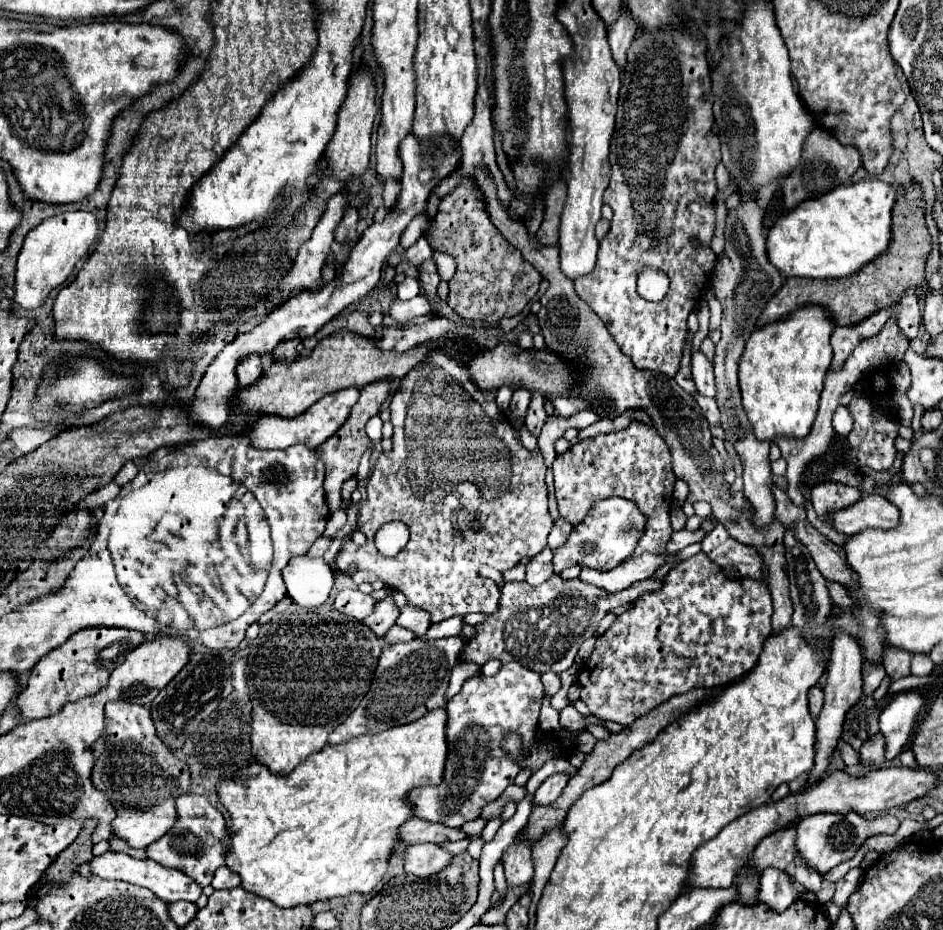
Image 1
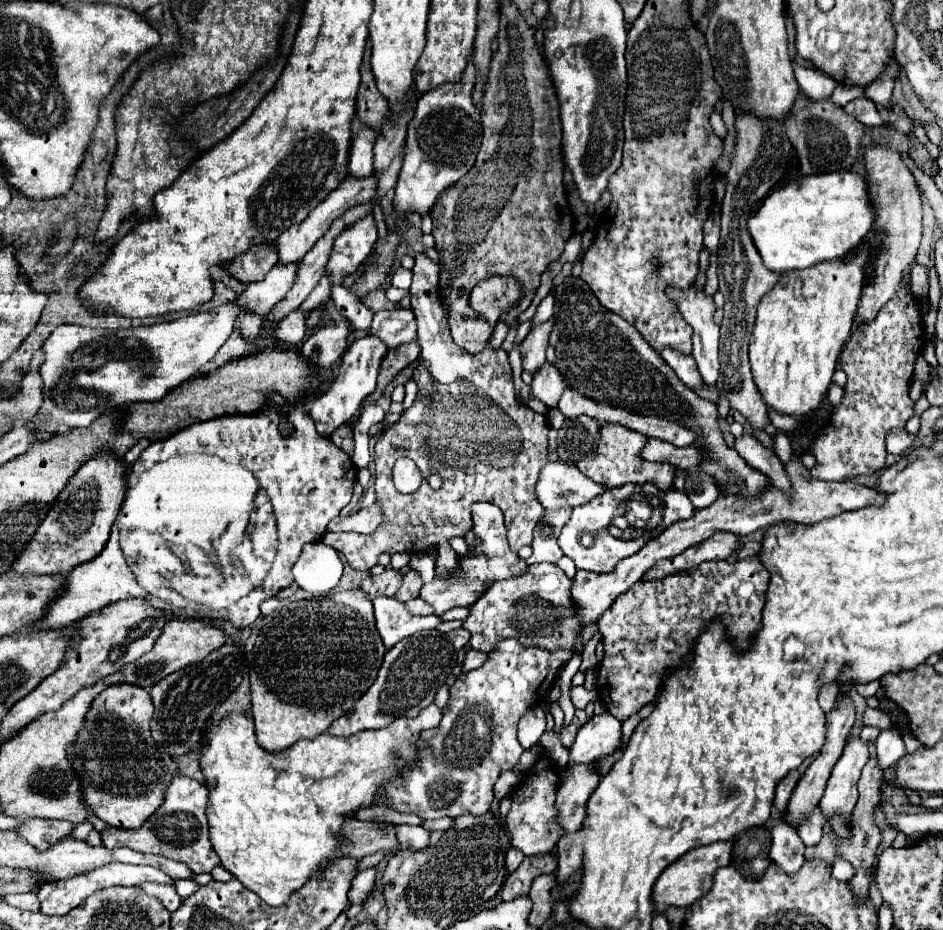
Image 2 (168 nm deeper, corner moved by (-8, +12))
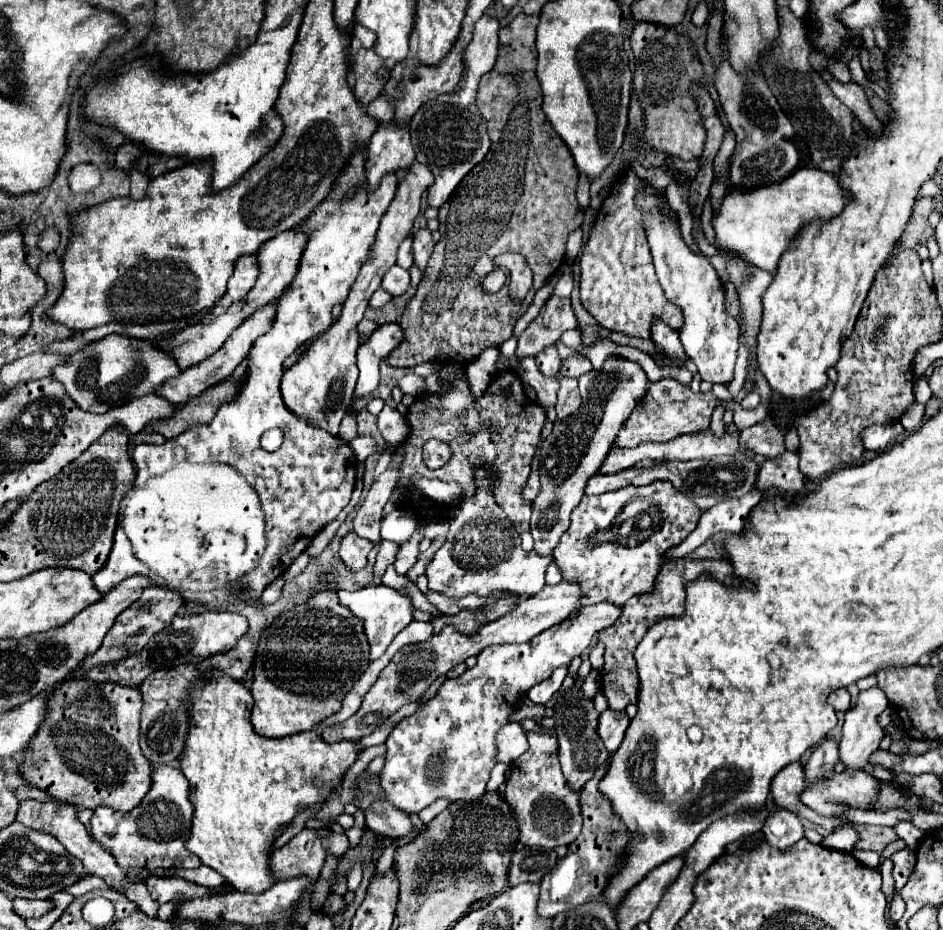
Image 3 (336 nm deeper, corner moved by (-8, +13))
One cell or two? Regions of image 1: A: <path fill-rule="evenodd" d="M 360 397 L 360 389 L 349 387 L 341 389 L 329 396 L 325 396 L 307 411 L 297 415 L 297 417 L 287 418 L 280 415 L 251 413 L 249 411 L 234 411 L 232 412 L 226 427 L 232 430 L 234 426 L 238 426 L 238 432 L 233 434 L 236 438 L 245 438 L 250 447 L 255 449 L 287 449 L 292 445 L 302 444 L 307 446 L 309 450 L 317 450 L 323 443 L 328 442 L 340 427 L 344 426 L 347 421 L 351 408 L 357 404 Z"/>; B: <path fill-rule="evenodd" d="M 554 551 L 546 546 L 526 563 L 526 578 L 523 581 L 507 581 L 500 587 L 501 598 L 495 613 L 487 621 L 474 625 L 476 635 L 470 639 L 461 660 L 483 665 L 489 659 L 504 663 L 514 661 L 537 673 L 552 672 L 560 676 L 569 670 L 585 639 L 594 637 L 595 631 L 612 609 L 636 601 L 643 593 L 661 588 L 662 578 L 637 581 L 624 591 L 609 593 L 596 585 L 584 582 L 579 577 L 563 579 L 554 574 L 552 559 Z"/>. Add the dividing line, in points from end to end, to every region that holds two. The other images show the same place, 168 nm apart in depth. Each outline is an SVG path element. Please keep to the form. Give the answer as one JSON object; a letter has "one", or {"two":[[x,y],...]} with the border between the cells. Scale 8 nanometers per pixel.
{"A":"one","B":{"two":[[554,574],[551,574],[538,585],[524,580]]}}

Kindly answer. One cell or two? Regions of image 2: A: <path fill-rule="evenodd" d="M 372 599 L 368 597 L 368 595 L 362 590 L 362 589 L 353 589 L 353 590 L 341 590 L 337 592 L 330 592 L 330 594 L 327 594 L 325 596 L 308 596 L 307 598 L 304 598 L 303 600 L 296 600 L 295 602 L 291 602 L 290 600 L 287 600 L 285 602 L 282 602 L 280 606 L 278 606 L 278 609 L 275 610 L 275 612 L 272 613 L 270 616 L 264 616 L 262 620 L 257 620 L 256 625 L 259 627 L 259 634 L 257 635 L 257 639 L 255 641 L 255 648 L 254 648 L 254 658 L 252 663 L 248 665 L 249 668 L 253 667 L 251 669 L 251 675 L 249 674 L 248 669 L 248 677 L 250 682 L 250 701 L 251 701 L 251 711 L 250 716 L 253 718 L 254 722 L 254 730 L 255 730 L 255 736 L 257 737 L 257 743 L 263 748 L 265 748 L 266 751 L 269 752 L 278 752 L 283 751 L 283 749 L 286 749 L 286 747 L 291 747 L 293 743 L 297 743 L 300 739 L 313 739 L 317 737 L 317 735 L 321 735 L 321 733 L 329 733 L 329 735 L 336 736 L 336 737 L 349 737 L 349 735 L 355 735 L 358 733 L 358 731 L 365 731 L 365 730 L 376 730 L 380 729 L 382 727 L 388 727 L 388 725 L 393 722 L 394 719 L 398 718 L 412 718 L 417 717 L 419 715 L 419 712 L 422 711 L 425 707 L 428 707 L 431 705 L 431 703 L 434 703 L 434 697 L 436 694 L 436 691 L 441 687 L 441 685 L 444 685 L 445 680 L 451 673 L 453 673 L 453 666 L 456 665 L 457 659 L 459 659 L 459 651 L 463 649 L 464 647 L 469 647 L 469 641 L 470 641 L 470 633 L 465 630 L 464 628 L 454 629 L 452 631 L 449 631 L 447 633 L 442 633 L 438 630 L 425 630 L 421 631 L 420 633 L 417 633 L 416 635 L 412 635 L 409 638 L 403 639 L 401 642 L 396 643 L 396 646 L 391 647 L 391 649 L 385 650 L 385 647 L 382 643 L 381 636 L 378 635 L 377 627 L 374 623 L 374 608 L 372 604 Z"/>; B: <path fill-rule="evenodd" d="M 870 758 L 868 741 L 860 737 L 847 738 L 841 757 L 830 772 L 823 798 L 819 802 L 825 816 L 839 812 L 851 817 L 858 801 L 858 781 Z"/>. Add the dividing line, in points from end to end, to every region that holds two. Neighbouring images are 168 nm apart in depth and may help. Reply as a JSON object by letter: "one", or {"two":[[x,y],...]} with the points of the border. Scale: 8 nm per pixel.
{"A":{"two":[[386,650],[374,681],[351,708],[326,729],[327,731]]},"B":"one"}

